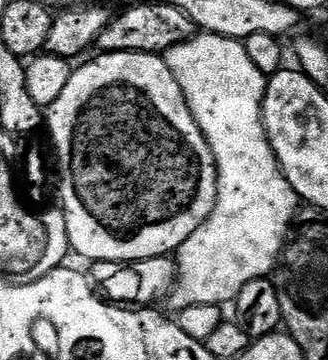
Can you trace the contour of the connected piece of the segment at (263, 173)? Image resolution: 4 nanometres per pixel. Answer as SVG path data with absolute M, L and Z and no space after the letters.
M200 31L191 37L190 40L183 44L173 46L165 54L165 59L169 70L173 70L173 78L177 78L177 86L181 86L181 90L187 99L189 110L193 114L193 118L197 122L197 126L201 130L201 134L205 134L205 138L209 142L211 152L215 156L215 165L219 171L219 181L217 182L217 194L215 195L215 205L209 214L207 221L197 229L186 242L179 247L177 253L177 283L169 297L170 303L175 303L176 309L188 308L194 304L218 304L227 306L234 301L235 296L249 282L261 280L270 277L275 271L275 265L279 263L279 254L283 250L285 241L288 239L289 233L292 231L293 223L291 219L295 216L295 211L301 208L299 195L293 190L293 186L289 186L289 182L285 178L285 174L281 170L281 166L277 162L277 158L273 154L273 146L267 137L267 131L263 125L263 99L267 93L268 77L261 74L261 70L257 70L257 66L253 66L249 54L245 54L245 46L242 40L234 40L233 38L225 38L218 36L212 32Z

